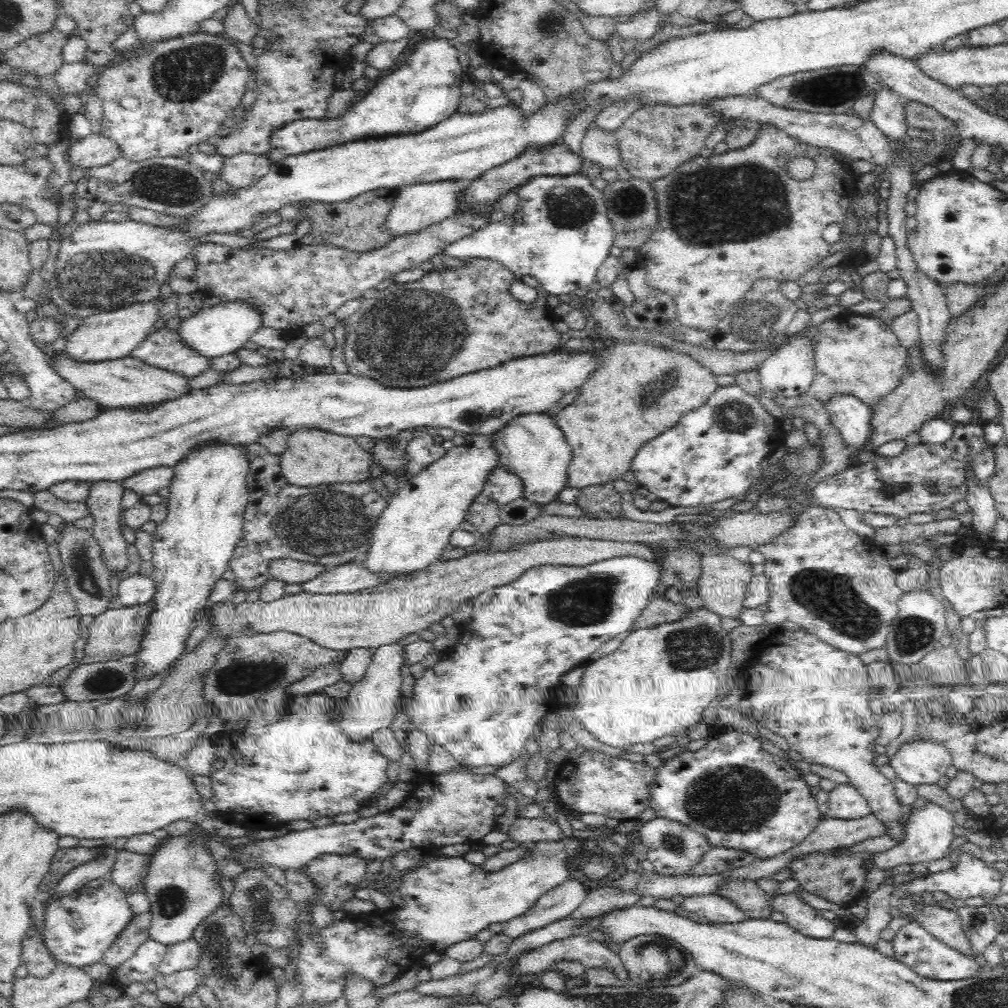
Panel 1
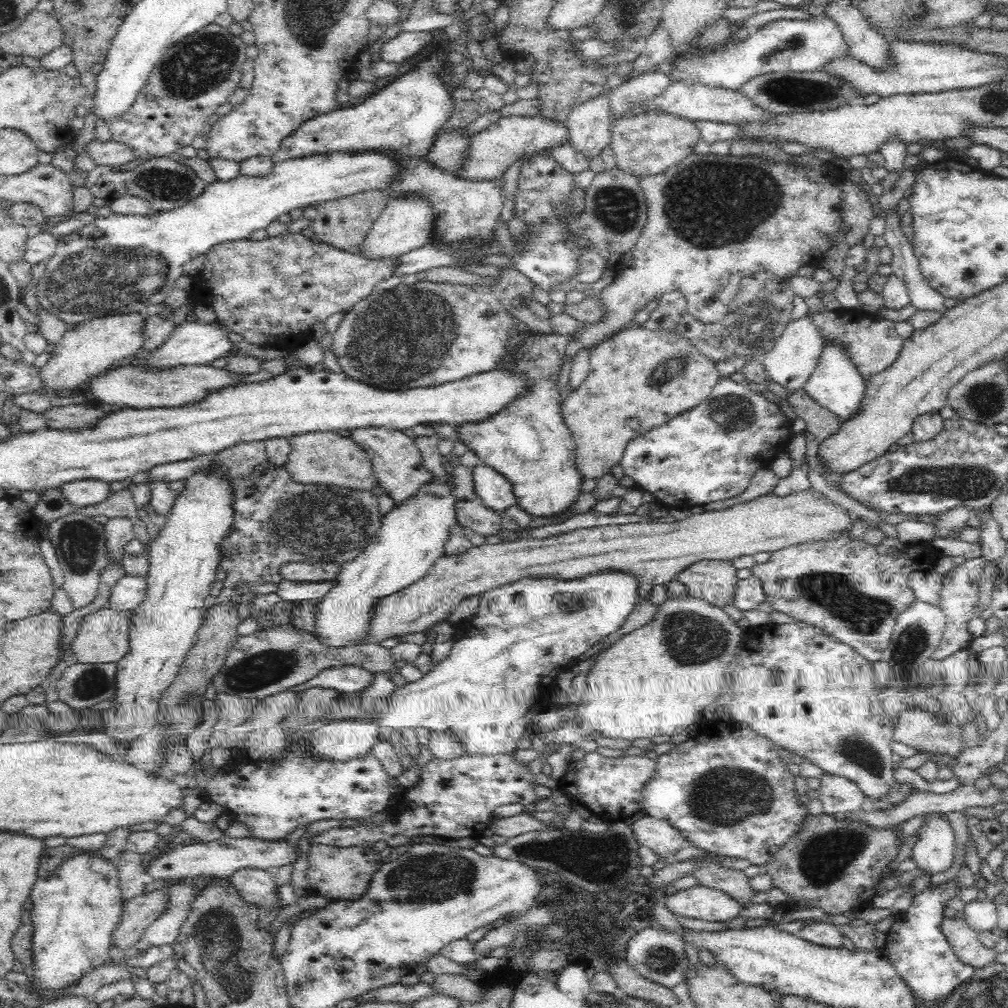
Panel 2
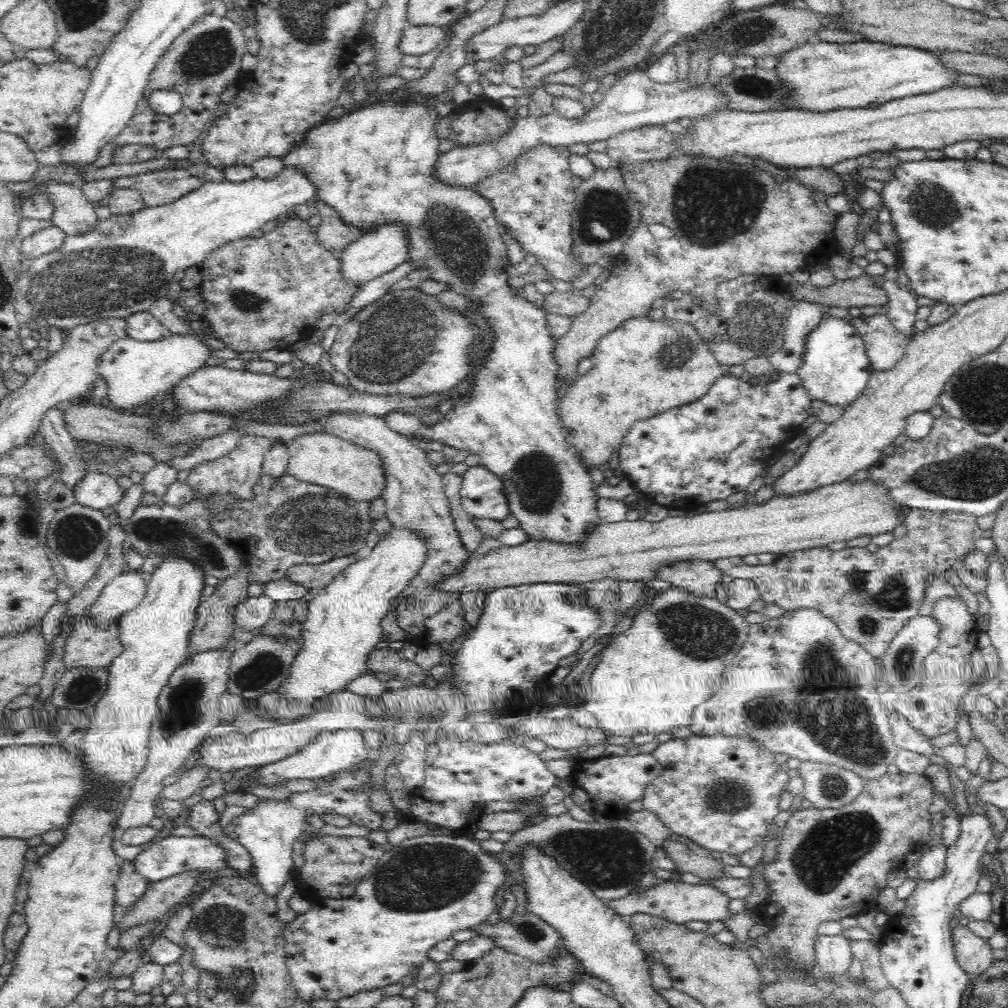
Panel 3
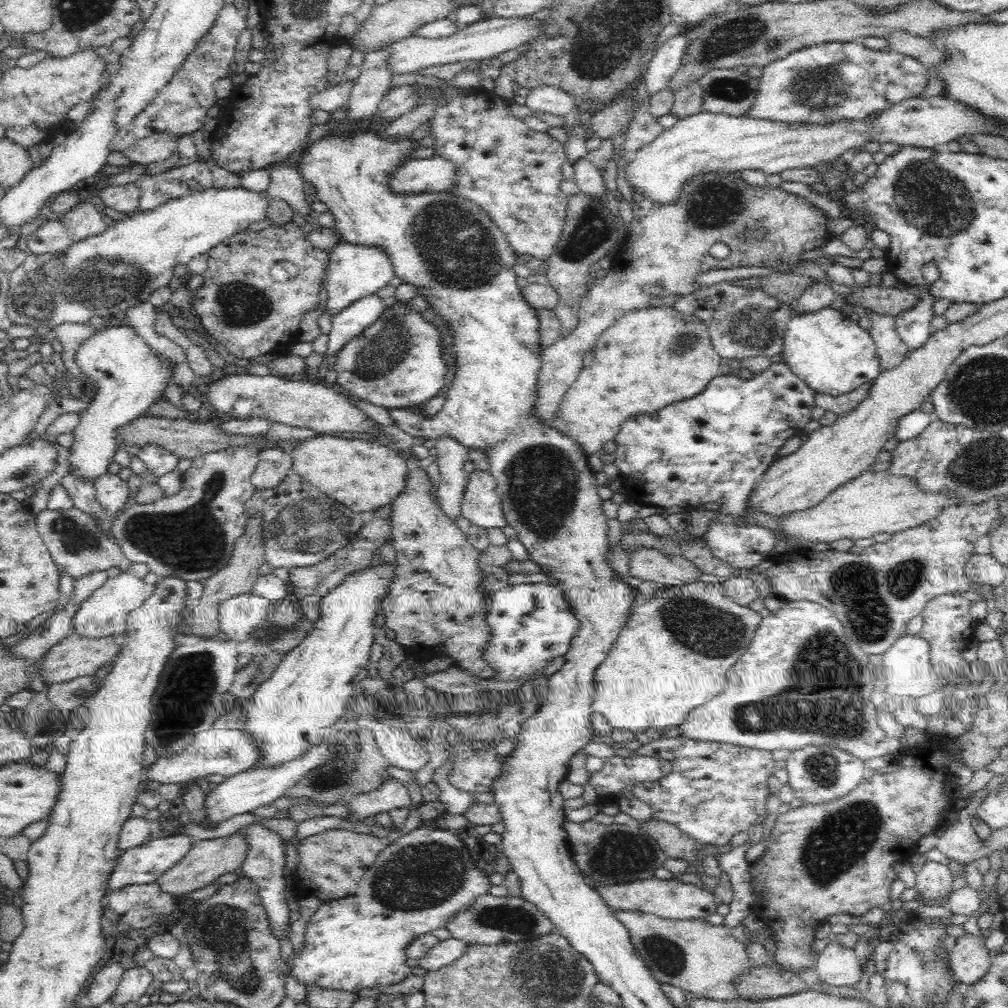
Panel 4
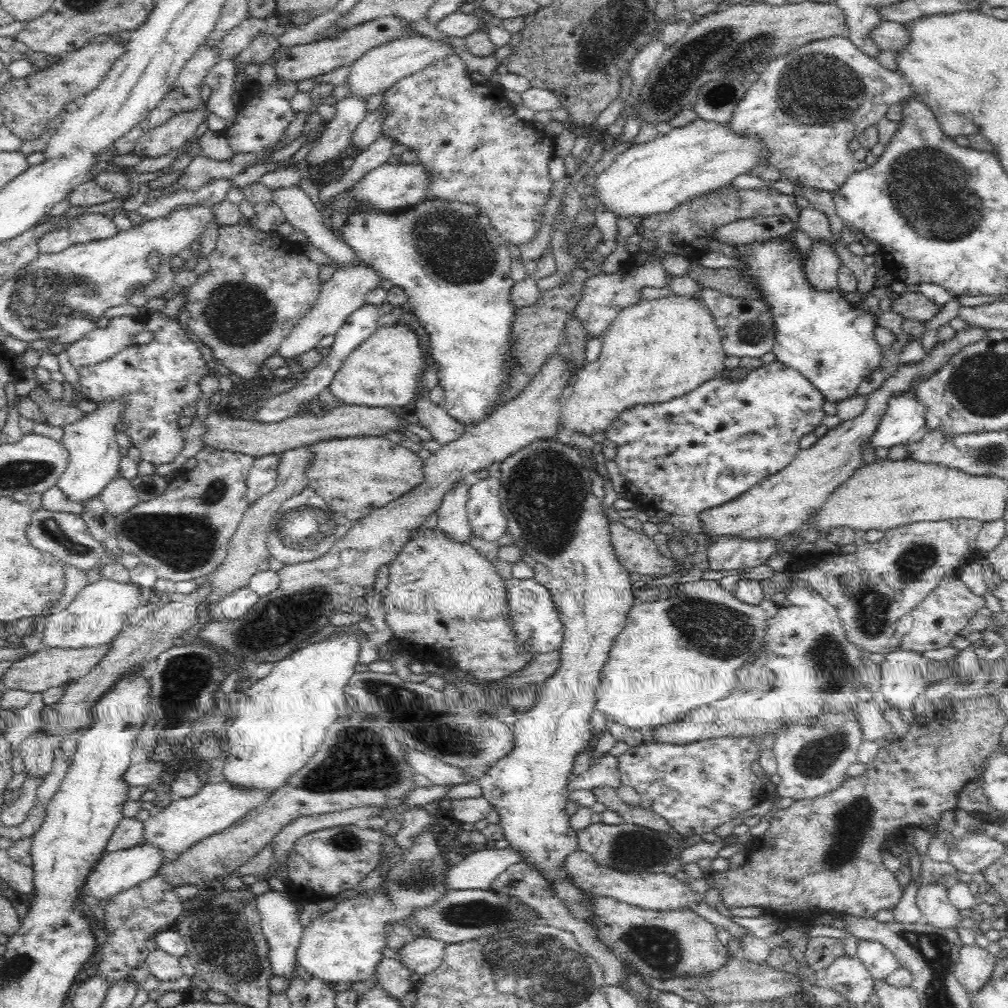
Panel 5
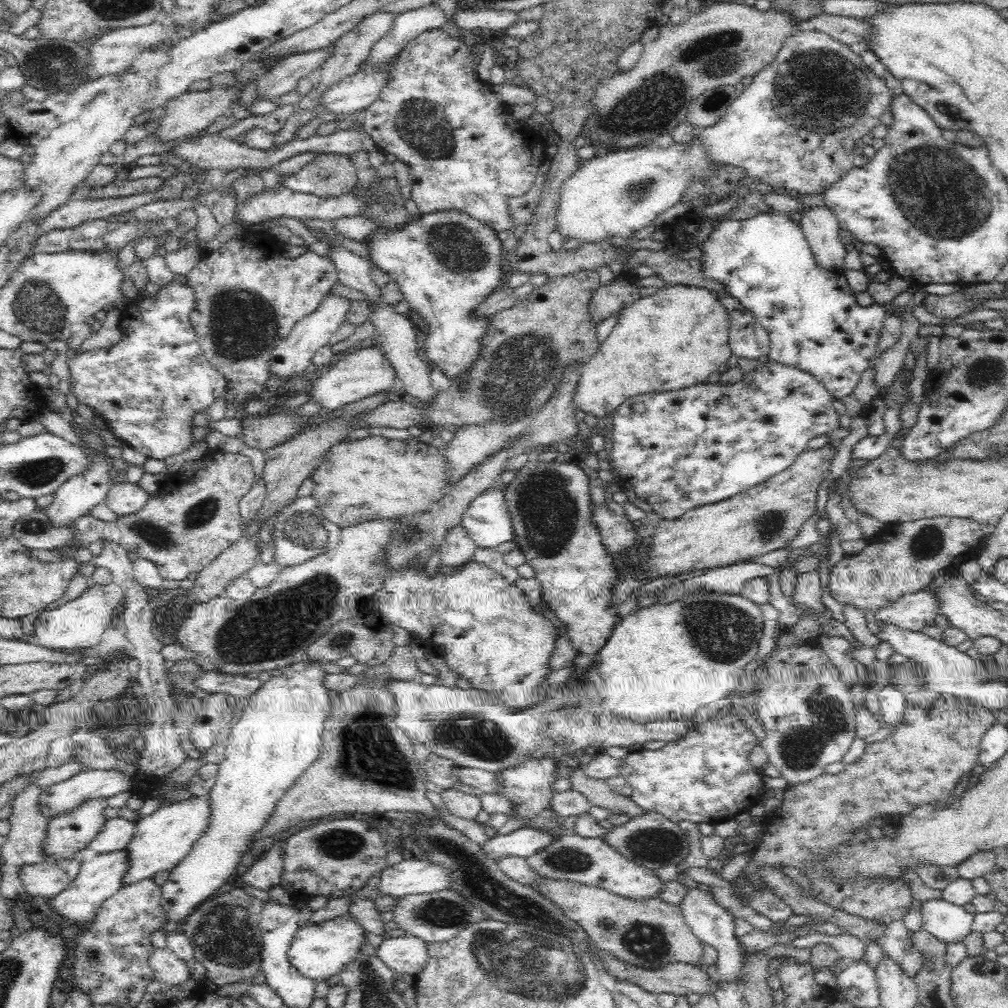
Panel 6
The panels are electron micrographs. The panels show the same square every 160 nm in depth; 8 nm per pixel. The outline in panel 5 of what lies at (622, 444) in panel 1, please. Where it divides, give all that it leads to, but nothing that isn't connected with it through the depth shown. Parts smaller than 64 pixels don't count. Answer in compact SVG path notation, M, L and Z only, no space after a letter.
M673 294L669 298L665 297L657 300L648 301L642 299L638 304L624 308L624 310L620 312L619 316L612 322L612 324L610 324L610 327L606 329L603 334L601 352L597 360L591 363L586 362L583 367L576 372L572 387L570 387L568 395L563 401L560 409L561 426L566 426L574 432L585 434L586 437L591 437L597 432L605 434L607 428L618 419L626 409L639 404L660 404L668 402L676 397L687 395L689 392L696 390L696 388L701 384L704 384L707 380L714 379L718 376L718 373L725 370L723 365L725 357L726 353L720 344L718 328L713 322L711 313L702 303L700 303L700 301L696 301L695 297L688 299L687 297L676 297L676 295Z

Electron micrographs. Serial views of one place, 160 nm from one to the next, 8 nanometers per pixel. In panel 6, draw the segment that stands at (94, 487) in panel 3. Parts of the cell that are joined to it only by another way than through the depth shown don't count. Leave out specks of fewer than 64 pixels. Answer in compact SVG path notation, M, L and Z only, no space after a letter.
M128 481L111 484L104 502L117 516L136 512L148 502L150 495Z

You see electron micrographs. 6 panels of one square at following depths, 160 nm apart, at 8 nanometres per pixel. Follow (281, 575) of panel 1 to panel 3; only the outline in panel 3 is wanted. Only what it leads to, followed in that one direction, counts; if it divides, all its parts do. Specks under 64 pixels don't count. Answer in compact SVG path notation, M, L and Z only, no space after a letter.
M361 554L348 555L317 565L296 564L287 570L286 578L300 586L319 591L326 588L332 579L340 574L341 570L354 564L360 556Z

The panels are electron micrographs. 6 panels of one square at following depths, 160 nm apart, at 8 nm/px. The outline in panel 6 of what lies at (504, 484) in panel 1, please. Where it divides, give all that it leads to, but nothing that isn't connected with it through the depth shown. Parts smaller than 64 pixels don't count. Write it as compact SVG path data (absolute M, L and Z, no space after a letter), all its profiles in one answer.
M498 483L480 492L468 504L461 523L467 528L470 538L482 548L494 548L514 538L503 489L498 488Z

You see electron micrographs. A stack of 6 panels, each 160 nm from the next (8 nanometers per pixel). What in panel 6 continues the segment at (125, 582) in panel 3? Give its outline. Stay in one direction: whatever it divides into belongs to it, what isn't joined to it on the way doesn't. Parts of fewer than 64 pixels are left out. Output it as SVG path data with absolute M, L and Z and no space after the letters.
M91 583L91 585L73 601L60 606L60 608L43 611L35 620L34 636L38 638L39 644L44 648L54 650L74 650L74 648L98 647L102 634L109 626L112 626L115 615L120 606L110 606L106 602L104 585Z

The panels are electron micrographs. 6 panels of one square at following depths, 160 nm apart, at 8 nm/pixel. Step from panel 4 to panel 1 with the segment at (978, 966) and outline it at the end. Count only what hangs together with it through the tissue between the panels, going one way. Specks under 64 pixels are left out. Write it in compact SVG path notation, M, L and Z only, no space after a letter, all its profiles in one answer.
M925 904L920 909L918 921L930 935L963 956L972 956L973 951L964 936L961 918L956 910Z

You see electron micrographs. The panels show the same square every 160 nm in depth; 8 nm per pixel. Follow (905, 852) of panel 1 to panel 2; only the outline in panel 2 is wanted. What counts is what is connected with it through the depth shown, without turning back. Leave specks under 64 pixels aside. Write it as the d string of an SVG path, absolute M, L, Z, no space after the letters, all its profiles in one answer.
M933 813L918 828L908 857L930 874L948 870L954 860L954 831L947 816Z

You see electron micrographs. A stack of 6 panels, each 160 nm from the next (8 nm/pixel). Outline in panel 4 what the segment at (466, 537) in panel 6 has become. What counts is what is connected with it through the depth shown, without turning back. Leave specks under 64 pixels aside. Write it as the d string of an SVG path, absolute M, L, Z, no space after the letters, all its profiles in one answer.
M448 437L436 439L435 448L438 451L437 464L440 472L436 495L444 514L456 521L456 518L461 516L460 504L467 480L467 472L463 468L464 463L467 462L469 450Z

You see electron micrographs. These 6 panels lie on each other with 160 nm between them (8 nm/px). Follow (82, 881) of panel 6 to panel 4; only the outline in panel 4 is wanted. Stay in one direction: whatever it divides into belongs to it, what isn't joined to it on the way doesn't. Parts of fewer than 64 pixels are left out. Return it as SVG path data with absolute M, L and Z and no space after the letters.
M174 834L146 841L140 846L123 851L116 861L113 873L107 880L108 892L120 890L121 887L128 886L128 884L150 884L156 881L161 874L178 864L188 854L188 851L191 851L194 843L195 840L188 835Z

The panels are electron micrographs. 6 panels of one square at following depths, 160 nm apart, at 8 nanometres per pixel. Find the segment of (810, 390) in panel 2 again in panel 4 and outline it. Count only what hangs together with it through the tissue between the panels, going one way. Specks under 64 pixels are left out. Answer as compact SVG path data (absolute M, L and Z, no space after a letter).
M830 306L820 312L802 314L802 316L797 316L797 313L793 312L785 332L785 343L781 353L784 356L784 362L789 364L791 371L799 376L800 380L803 380L815 392L828 396L848 394L862 384L872 382L882 371L870 333L858 326L855 317L843 315Z

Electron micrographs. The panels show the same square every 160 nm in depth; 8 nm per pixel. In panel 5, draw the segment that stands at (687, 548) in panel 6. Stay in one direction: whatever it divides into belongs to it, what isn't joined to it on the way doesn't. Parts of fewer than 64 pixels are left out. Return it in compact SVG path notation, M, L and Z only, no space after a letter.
M972 326L956 331L952 338L936 342L927 350L922 360L900 364L892 376L886 378L874 392L866 396L864 412L860 412L860 416L828 429L810 448L799 449L796 457L786 468L760 480L739 497L700 513L699 519L703 522L705 532L711 536L739 536L763 543L766 536L780 542L784 536L803 528L808 516L812 516L824 501L828 500L832 492L863 466L863 450L873 449L871 440L882 417L887 413L889 400L900 393L915 390L920 381L930 378L936 371L946 366L951 356L964 347L986 338L988 331L990 330Z

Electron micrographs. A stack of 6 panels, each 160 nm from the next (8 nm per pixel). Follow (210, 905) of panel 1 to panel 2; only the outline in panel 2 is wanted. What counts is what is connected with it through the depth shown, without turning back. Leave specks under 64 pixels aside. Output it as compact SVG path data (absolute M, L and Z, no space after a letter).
M166 878L168 884L162 891L166 893L168 902L162 912L152 924L145 930L144 936L138 941L133 951L148 951L151 947L170 945L176 947L177 938L184 921L191 913L192 903L201 893L201 881L194 878Z

